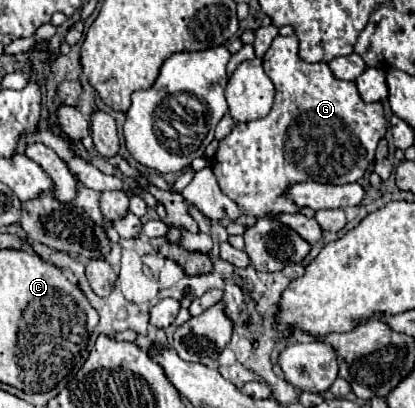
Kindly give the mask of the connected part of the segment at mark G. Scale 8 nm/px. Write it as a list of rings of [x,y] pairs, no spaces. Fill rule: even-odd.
[[[276,36],[272,46],[268,48],[268,52],[264,54],[264,72],[270,76],[274,88],[276,88],[276,100],[274,100],[274,106],[270,110],[270,114],[266,118],[260,118],[260,120],[252,120],[252,122],[244,122],[244,124],[236,124],[232,128],[232,132],[220,140],[220,146],[218,146],[218,152],[214,154],[214,160],[212,160],[212,172],[216,172],[216,180],[220,184],[220,190],[238,204],[240,212],[244,216],[270,216],[270,214],[292,214],[292,202],[290,198],[286,196],[286,190],[288,190],[288,184],[296,184],[296,182],[318,182],[318,184],[348,184],[348,182],[358,182],[364,172],[368,170],[368,166],[374,162],[374,150],[378,146],[378,140],[386,134],[386,118],[384,118],[384,108],[380,102],[362,102],[360,94],[358,94],[358,88],[354,82],[342,82],[338,78],[334,78],[332,70],[328,68],[326,62],[316,62],[316,64],[308,64],[304,62],[300,56],[298,56],[298,38],[296,36]]]

